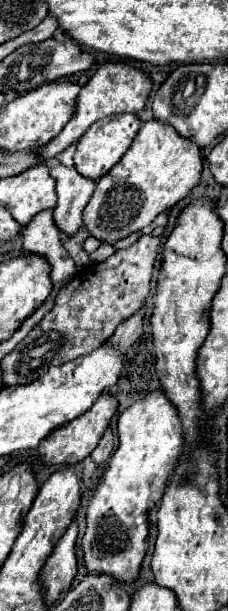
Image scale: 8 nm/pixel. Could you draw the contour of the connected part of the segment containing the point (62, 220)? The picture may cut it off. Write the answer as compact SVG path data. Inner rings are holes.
M47 163L47 167L57 183L59 195L57 207L53 211L55 225L59 231L71 237L83 227L81 213L93 195L95 181L81 177L75 167L65 167L61 163Z

